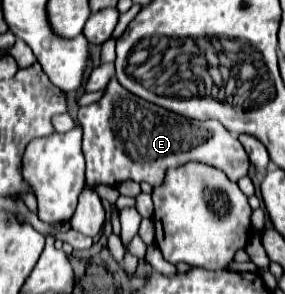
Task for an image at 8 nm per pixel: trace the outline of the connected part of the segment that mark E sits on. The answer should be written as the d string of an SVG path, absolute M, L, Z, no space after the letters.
M116 78L106 86L106 94L100 102L82 106L78 122L84 130L82 150L86 156L86 188L80 194L78 208L70 218L70 226L84 236L96 236L104 224L104 208L96 192L90 192L94 184L120 184L124 180L160 184L164 170L180 166L190 160L208 162L228 174L234 182L248 174L250 162L238 136L228 132L216 120L190 120L174 114L166 108L150 104L128 90L124 90Z

